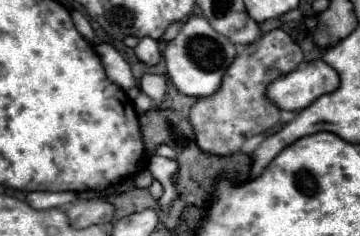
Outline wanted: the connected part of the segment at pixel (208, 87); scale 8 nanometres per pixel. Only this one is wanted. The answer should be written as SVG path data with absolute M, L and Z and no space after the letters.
M190 16L178 32L178 44L168 42L162 54L168 68L168 76L172 84L178 88L178 92L200 98L210 96L220 88L224 72L236 56L236 46L228 38L222 38L222 34L218 34L210 26L210 22L206 22L206 18Z

